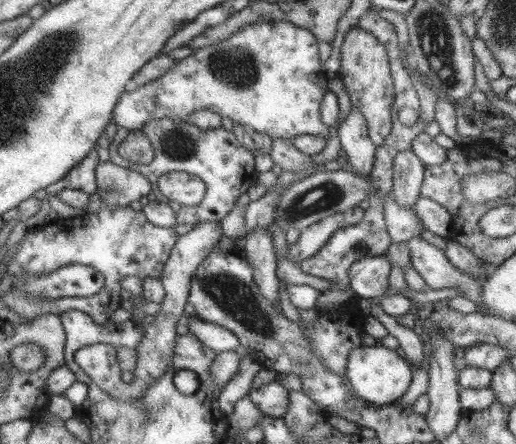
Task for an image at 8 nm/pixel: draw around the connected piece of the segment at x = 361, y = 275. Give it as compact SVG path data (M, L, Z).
M385 255L367 256L351 263L349 267L350 287L361 298L384 295L389 283L391 264Z

